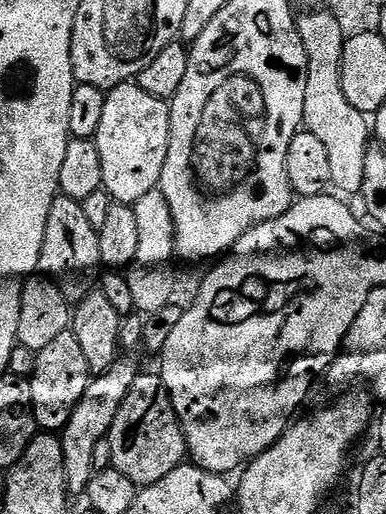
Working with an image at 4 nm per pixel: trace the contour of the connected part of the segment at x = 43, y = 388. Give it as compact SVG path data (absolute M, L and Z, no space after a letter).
M70 329L63 331L54 342L46 345L46 349L35 354L36 368L26 383L32 398L32 416L41 432L63 432L78 401L82 401L88 384L94 378L92 370L90 365L86 365L86 357L82 354L82 345L78 345L78 337Z

